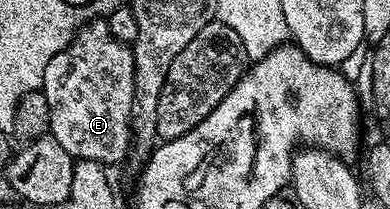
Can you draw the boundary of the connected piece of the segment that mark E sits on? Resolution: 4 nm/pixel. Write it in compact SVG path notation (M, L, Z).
M86 20L74 32L71 43L43 75L41 89L51 111L49 133L75 159L98 161L113 167L131 153L134 144L133 102L137 100L133 50L111 35L108 20Z

